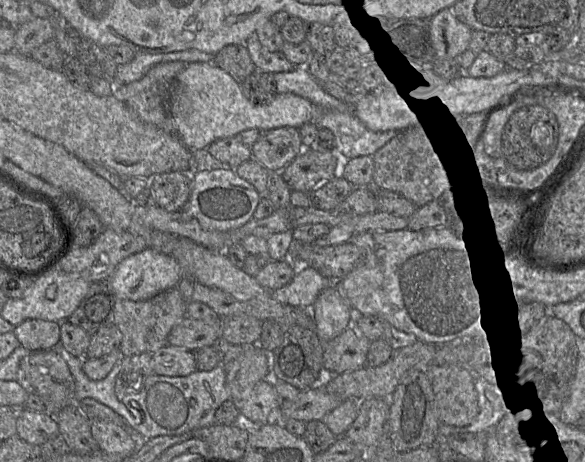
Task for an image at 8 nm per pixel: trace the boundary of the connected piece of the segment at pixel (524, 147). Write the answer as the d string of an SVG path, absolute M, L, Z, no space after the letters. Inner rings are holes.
M540 105L524 106L510 116L502 135L503 156L520 170L533 170L556 152L560 129L555 115Z

